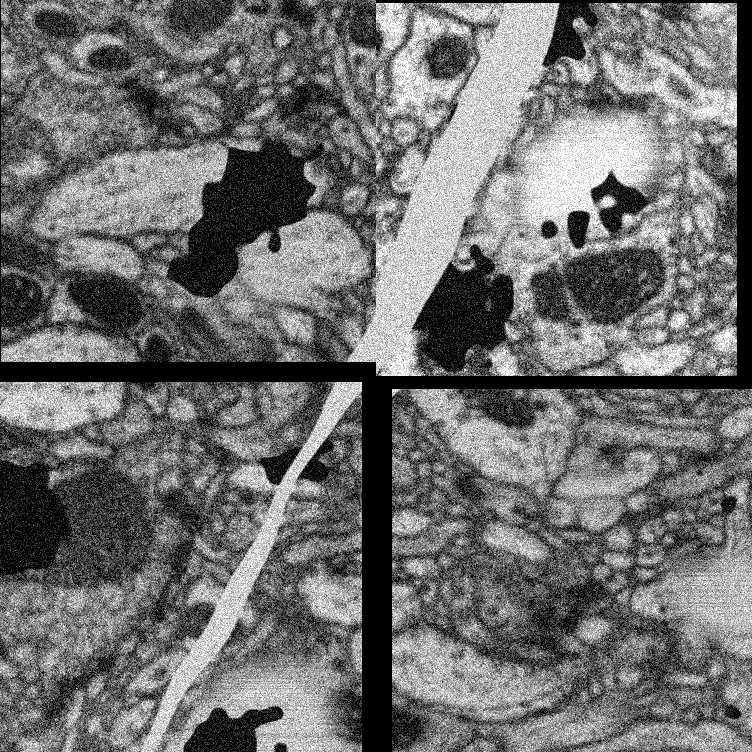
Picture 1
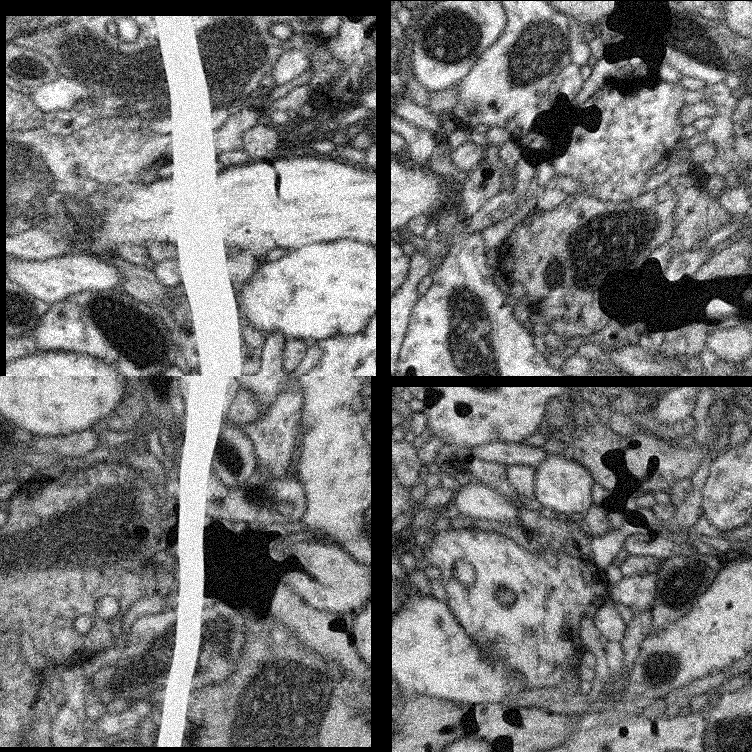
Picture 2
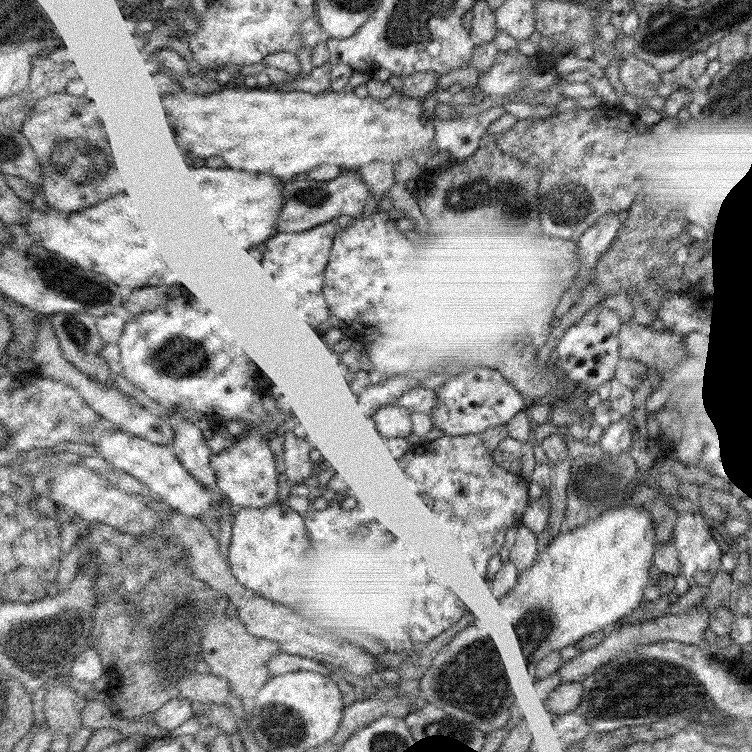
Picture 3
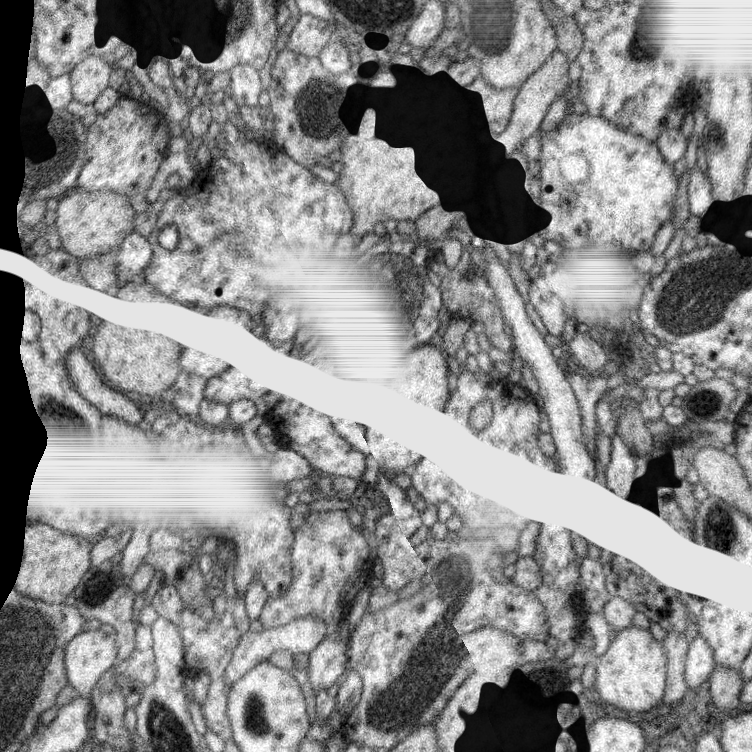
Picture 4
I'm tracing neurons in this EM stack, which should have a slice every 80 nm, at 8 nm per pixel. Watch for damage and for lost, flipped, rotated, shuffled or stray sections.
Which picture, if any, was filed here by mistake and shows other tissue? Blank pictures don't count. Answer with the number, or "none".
4

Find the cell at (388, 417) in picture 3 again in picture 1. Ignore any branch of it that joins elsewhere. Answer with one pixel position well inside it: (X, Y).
(496, 535)

